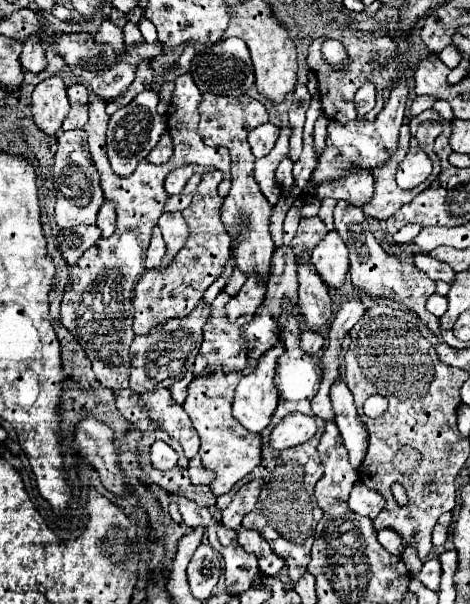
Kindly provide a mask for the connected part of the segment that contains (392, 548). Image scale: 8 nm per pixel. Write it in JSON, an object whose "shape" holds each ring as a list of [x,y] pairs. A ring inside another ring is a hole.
{"shape":[[[382,529],[382,531],[378,531],[378,541],[380,541],[392,555],[396,555],[396,557],[400,557],[402,551],[404,551],[400,535],[396,535],[392,529]]]}

